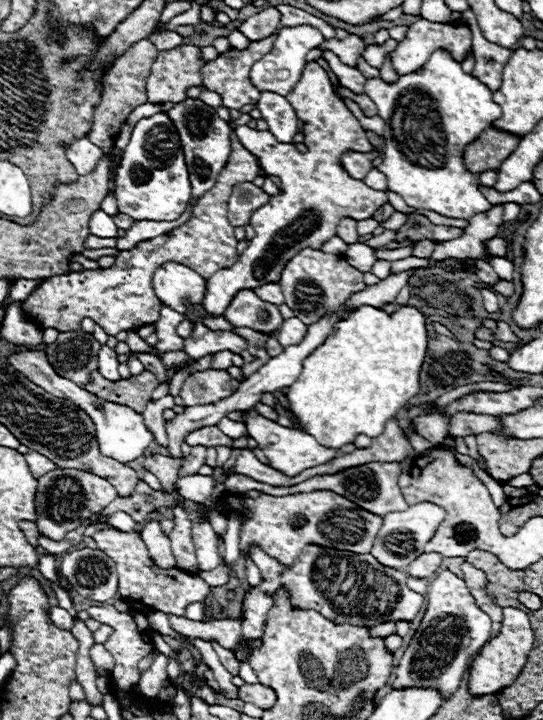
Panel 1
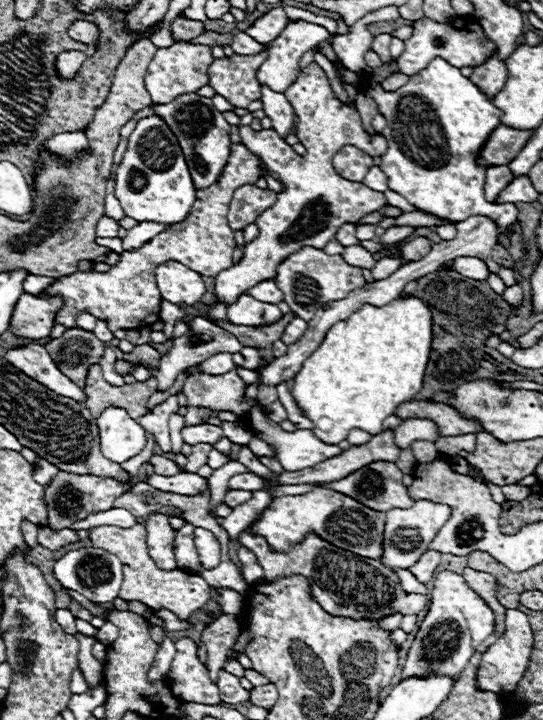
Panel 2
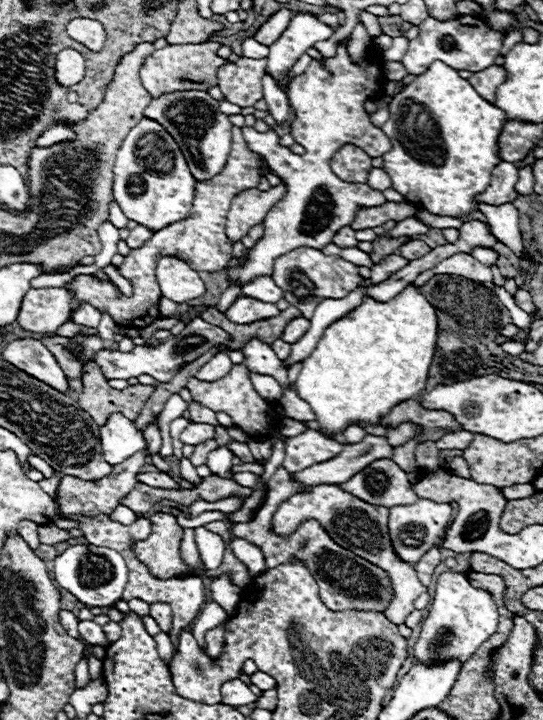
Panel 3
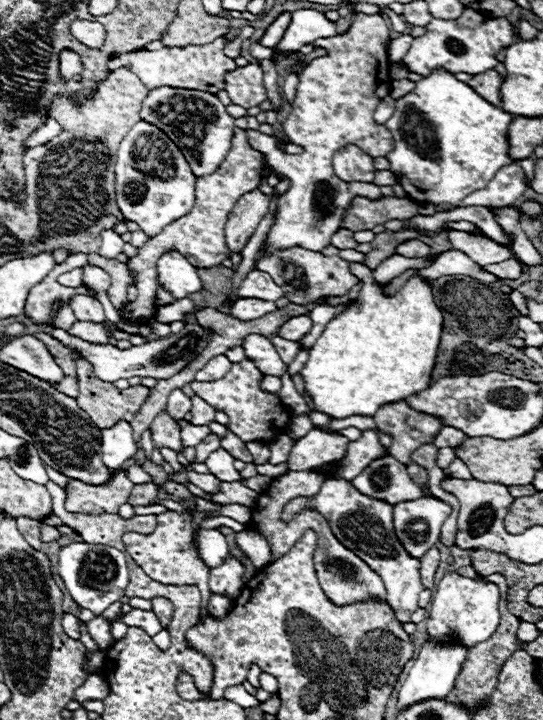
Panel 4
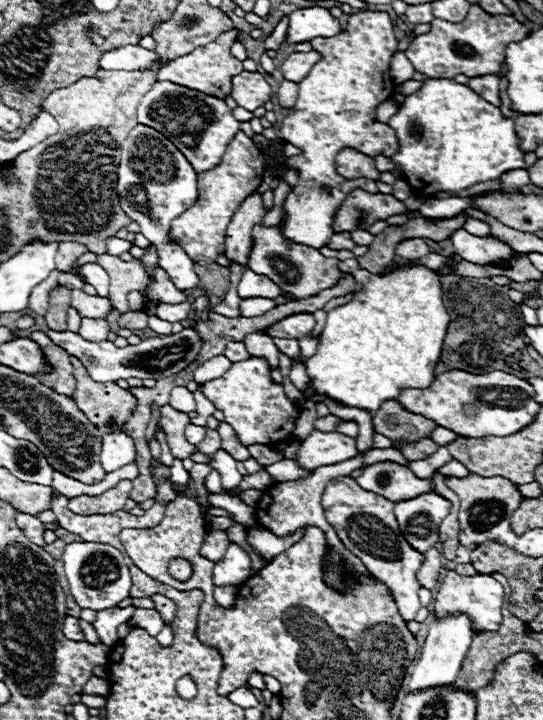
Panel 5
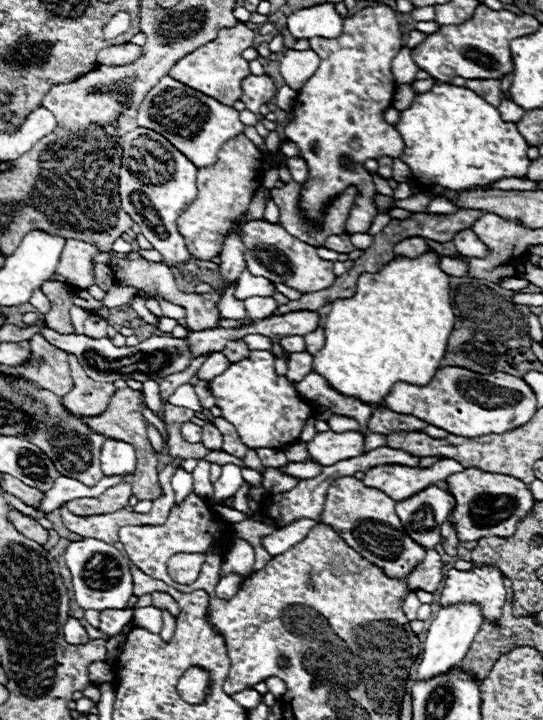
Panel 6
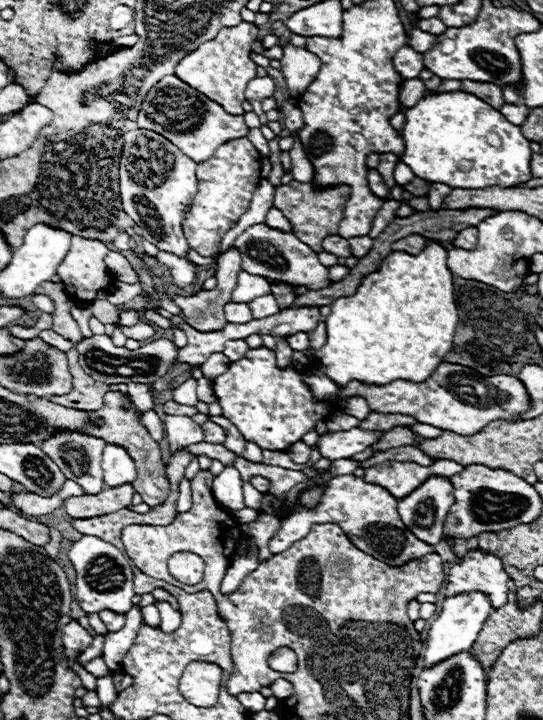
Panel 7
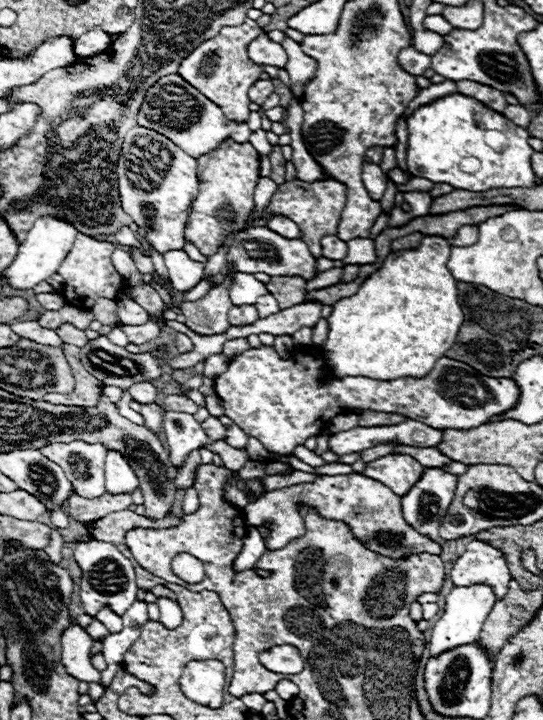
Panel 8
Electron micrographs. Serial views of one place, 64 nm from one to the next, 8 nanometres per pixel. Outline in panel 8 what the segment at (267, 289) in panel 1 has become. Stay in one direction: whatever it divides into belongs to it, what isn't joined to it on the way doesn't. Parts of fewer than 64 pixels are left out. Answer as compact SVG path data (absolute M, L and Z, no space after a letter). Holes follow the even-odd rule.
M238 272L234 278L234 284L230 288L230 300L236 306L244 306L244 304L256 304L256 300L260 296L268 294L266 284L256 280L252 274L244 274Z

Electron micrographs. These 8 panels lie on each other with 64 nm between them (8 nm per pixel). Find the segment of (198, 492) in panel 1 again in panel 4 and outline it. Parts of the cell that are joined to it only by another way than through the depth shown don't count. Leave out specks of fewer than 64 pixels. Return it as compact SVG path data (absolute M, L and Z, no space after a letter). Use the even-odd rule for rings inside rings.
M132 466L130 470L128 470L128 476L130 476L130 480L134 482L134 484L146 484L146 482L154 482L154 478L150 476L150 474L146 474L140 466Z

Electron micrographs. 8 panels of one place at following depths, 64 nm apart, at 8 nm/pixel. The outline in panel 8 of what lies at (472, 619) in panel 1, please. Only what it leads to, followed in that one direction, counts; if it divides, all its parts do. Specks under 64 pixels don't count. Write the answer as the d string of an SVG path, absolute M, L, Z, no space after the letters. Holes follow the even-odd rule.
M474 540L454 562L450 580L454 586L488 584L496 592L496 600L502 600L508 592L508 582L512 580L512 576L500 550L488 544L480 544L480 540Z

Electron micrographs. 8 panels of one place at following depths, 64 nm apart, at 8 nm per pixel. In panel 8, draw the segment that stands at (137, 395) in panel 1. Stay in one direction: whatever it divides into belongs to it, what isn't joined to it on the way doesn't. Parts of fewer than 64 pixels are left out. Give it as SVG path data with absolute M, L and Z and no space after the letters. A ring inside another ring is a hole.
M64 344L64 354L68 358L72 374L76 378L76 386L74 392L70 392L68 396L60 396L60 394L52 394L52 396L44 396L44 400L52 402L52 404L62 404L62 406L82 406L82 408L90 408L98 404L98 398L102 396L102 388L104 384L100 384L100 380L96 380L94 376L90 376L82 362L80 362L80 348L78 346L70 346Z

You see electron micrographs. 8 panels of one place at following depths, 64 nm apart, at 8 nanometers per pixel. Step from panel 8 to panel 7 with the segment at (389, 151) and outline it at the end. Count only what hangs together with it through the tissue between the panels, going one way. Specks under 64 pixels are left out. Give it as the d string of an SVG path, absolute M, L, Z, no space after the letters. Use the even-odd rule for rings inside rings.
M380 154L380 164L376 168L382 174L382 178L384 178L389 190L396 185L394 176L392 176L396 160L398 160L398 156L394 156L394 154Z

